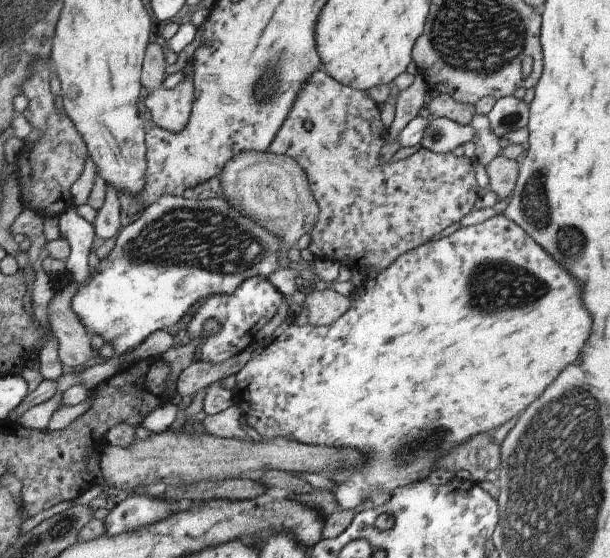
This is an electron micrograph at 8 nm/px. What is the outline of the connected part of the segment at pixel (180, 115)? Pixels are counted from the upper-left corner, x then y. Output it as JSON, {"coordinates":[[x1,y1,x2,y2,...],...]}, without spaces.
{"coordinates":[[192,58,181,69,184,79,173,88,158,85,149,95,144,95,141,108,156,126,171,133,185,127,193,101]]}

